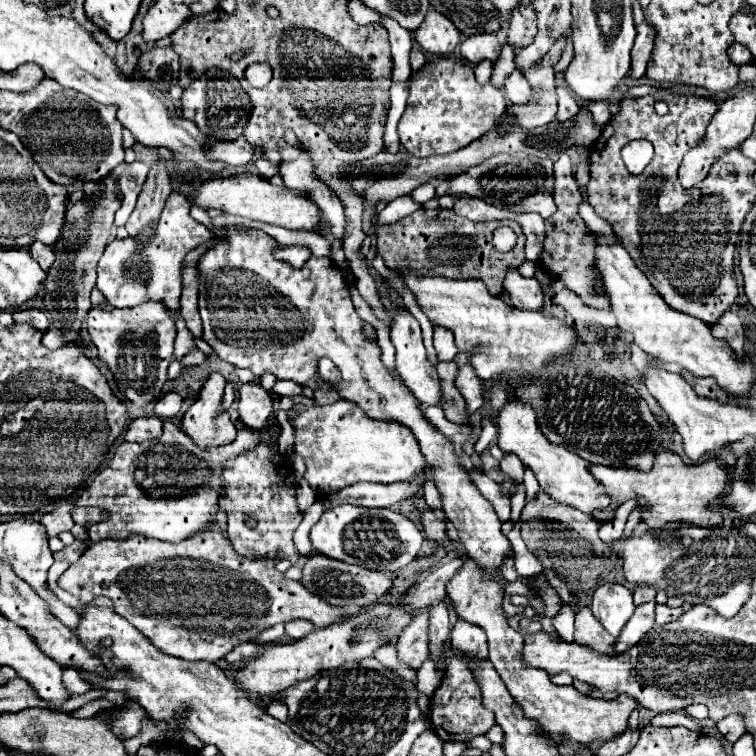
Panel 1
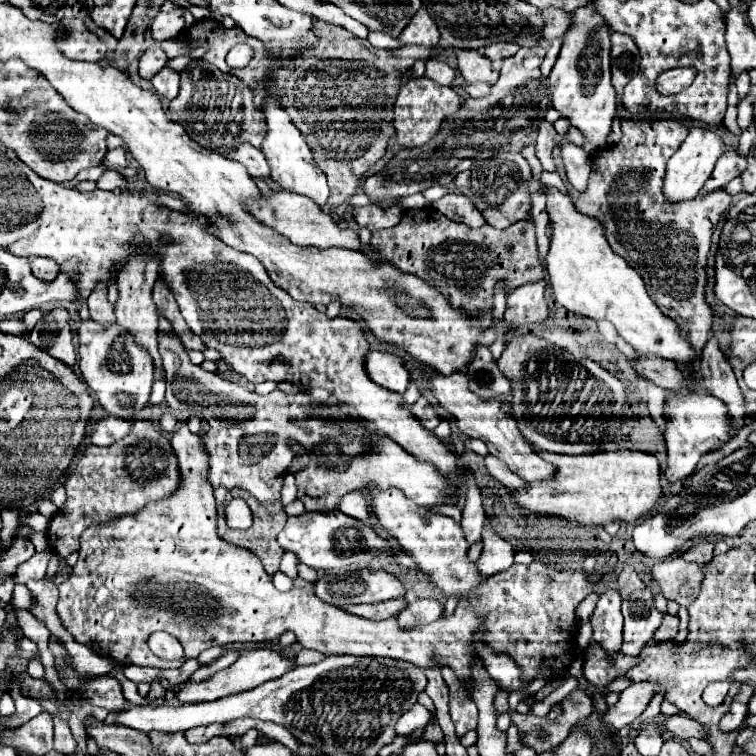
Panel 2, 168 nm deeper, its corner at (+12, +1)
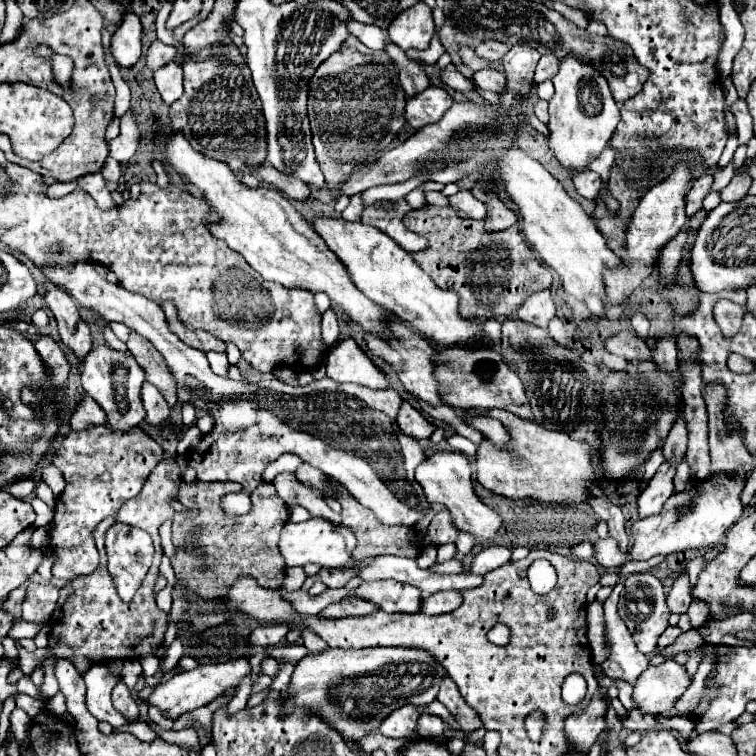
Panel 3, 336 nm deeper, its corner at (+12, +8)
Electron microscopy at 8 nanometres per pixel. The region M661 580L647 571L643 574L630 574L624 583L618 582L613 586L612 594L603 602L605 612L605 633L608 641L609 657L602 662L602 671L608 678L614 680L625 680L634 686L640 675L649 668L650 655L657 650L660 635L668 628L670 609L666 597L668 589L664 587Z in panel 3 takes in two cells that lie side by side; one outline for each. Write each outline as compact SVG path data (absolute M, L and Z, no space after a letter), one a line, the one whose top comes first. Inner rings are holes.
M649 571L643 574L630 574L623 583L624 588L617 605L617 614L628 627L638 651L649 656L657 650L658 639L668 628L668 620L671 616L666 602L668 589L660 581Z
M618 582L613 586L612 594L603 602L609 657L602 662L601 667L608 678L625 680L634 686L640 675L649 668L651 658L638 651L628 627L617 614L619 596L623 588L623 583Z

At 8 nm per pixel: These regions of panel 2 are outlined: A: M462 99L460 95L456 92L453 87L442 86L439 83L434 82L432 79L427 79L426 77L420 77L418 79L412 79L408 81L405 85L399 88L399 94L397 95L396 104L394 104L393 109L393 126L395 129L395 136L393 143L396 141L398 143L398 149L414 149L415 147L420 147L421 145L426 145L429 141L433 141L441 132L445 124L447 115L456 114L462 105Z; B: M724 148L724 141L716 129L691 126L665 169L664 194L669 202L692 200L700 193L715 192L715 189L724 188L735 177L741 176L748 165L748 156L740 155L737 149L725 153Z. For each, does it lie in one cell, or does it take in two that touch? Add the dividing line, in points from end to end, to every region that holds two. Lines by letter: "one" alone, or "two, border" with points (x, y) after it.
A: one
B: two, border (724, 152), (715, 161), (712, 172), (701, 187), (701, 192)

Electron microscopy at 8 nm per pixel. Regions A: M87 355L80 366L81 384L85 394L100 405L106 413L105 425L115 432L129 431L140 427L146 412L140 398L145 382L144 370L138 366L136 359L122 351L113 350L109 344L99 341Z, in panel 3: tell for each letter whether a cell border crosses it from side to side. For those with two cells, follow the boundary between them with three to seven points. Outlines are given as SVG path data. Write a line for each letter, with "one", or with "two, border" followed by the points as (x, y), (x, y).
A: one

